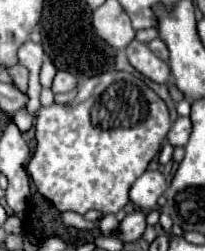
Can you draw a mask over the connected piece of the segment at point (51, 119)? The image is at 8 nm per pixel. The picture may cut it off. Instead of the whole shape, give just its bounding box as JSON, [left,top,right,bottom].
[25,70,171,214]

